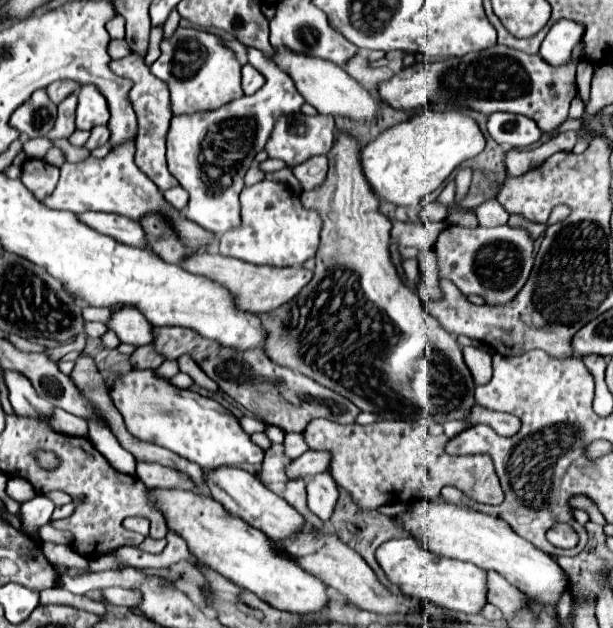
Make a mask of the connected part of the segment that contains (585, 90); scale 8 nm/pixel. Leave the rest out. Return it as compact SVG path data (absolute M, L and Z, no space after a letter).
M581 61L576 70L576 82L578 83L578 95L586 102L590 95L590 83L593 77L594 69L592 64L587 61Z

